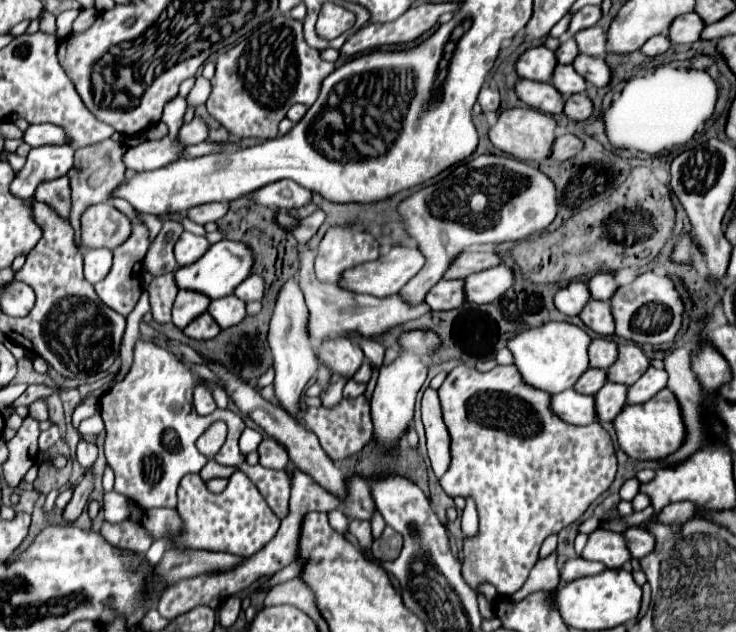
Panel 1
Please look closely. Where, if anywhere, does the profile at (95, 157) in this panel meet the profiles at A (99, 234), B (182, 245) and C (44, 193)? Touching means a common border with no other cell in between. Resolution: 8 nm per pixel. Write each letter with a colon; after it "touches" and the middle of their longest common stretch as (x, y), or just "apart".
A: touches (82, 214)
B: apart
C: touches (70, 196)

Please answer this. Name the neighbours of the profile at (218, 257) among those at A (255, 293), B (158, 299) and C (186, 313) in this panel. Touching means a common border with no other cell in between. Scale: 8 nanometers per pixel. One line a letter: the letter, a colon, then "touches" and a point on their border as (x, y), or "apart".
A: touches (240, 282)
B: touches (174, 281)
C: touches (196, 291)

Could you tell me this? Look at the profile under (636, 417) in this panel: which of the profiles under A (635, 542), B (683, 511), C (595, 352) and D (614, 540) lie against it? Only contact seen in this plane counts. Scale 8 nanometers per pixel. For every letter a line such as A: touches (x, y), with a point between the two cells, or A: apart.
A: apart
B: apart
C: apart
D: apart

